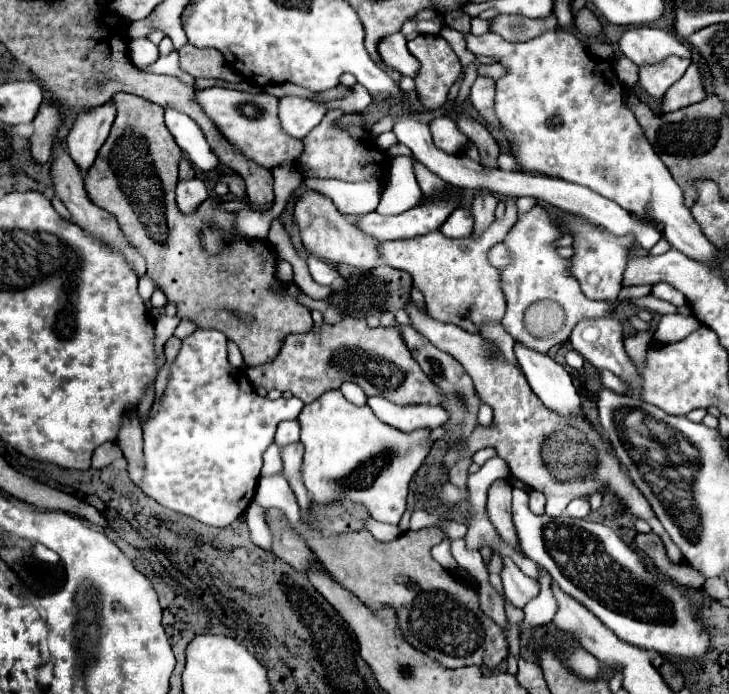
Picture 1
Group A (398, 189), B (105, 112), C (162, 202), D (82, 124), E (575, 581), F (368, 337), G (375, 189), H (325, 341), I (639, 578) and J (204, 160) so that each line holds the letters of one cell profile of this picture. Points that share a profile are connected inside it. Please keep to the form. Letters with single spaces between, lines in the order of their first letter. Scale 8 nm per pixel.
A
B D
C
E I
F H
G
J

